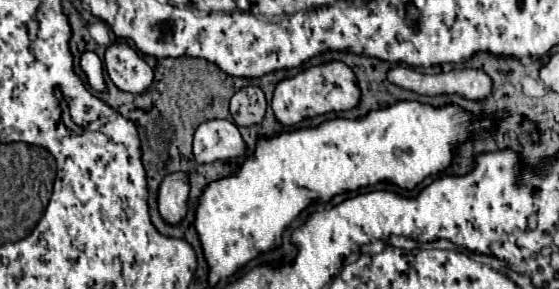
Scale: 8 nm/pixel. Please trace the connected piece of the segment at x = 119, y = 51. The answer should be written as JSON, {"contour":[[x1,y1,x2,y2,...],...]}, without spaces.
{"contour":[[126,43,110,45,104,57,104,65,116,87,130,93,146,91,154,77,148,63]]}

